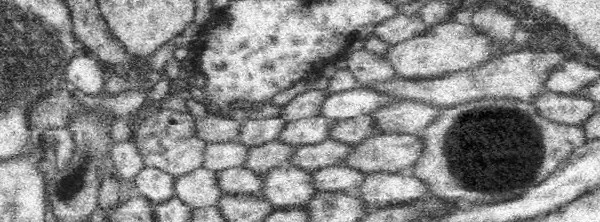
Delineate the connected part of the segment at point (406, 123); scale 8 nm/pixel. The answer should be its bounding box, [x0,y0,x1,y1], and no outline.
[373,99,441,134]

